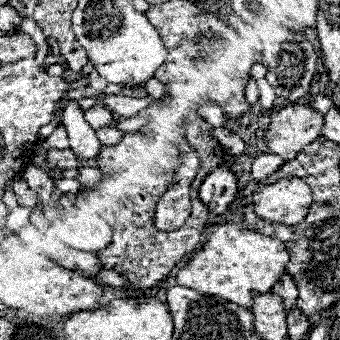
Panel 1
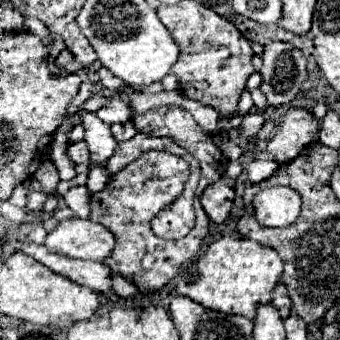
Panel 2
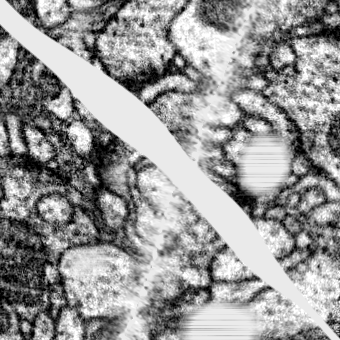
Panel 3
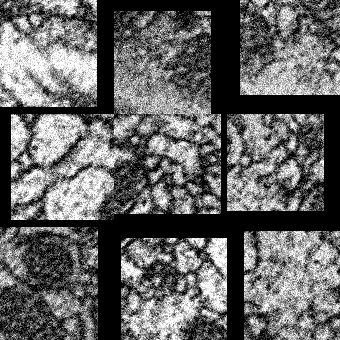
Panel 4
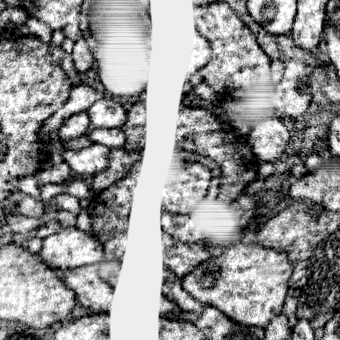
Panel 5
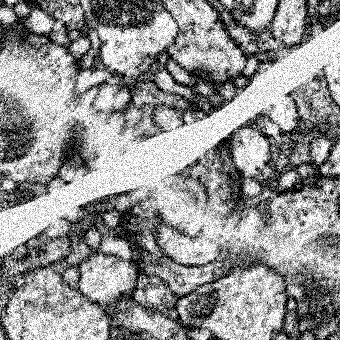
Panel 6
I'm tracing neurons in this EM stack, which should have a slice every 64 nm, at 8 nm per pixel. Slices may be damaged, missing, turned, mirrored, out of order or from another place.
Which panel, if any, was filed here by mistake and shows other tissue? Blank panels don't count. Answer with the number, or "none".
4

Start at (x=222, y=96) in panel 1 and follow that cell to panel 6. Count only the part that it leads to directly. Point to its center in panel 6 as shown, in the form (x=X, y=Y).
(x=206, y=50)

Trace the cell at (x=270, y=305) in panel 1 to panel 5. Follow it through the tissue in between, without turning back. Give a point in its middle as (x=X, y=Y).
(x=278, y=335)

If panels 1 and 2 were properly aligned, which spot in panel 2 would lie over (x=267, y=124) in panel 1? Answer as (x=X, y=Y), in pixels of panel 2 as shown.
(x=261, y=129)

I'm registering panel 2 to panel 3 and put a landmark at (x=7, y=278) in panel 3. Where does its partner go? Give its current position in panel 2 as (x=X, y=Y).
(x=331, y=282)

